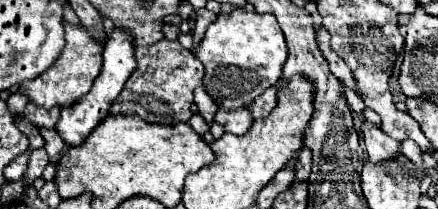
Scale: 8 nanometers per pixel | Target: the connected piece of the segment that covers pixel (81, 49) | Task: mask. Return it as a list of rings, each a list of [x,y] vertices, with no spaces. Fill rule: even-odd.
[[[64,21],[64,31],[66,31],[66,45],[60,57],[56,59],[56,65],[52,65],[52,69],[46,69],[40,77],[22,83],[20,87],[20,91],[26,93],[32,103],[44,109],[52,109],[54,105],[62,105],[62,107],[72,105],[72,101],[80,99],[90,91],[94,79],[102,69],[102,51],[104,51],[102,43],[94,39],[82,25],[72,25]]]

